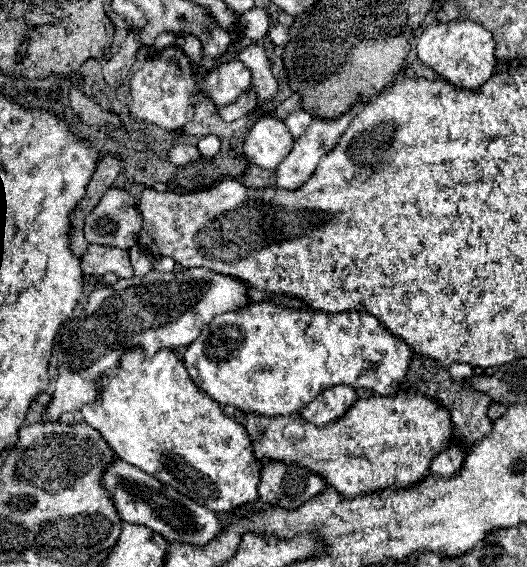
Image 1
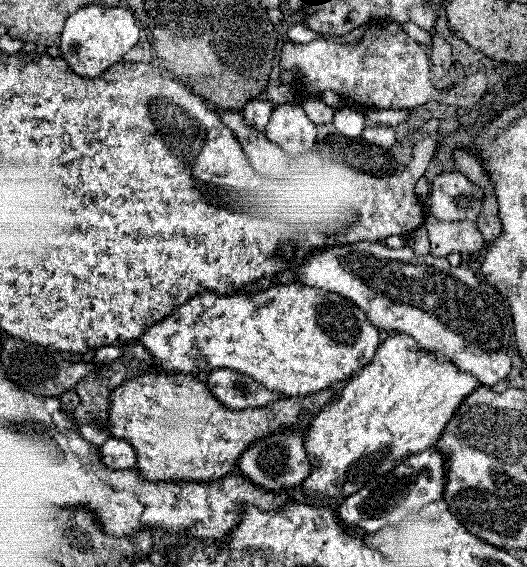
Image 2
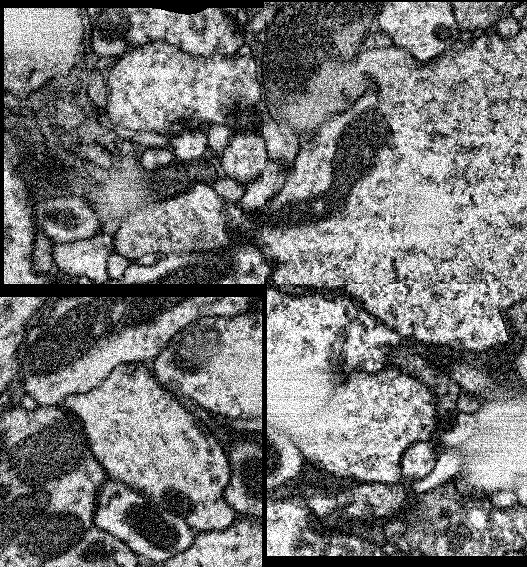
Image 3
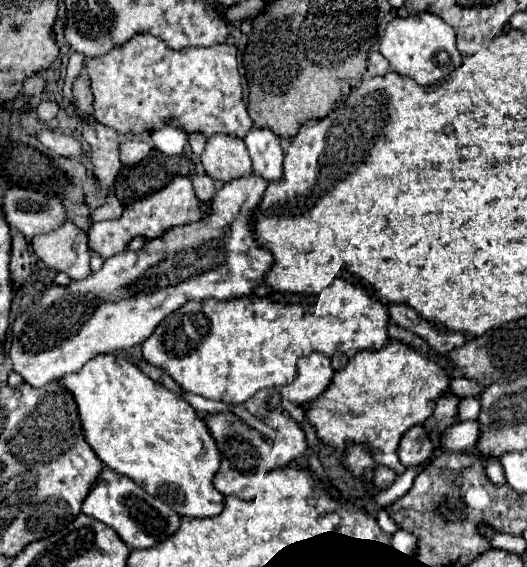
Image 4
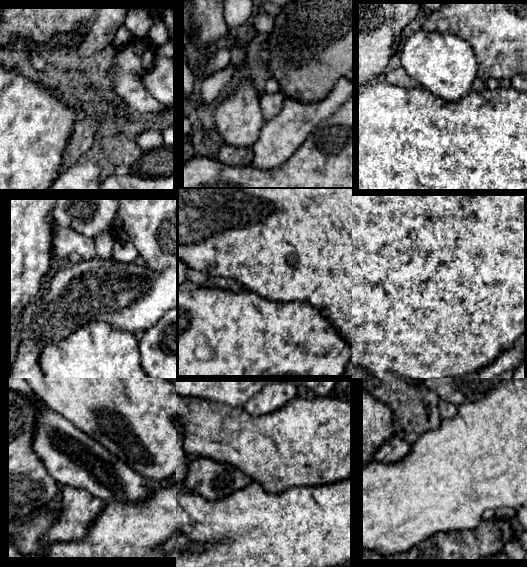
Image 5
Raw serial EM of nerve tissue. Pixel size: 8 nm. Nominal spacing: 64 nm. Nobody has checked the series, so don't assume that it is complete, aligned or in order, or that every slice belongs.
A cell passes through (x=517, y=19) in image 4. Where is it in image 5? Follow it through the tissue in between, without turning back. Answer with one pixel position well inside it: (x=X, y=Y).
(x=524, y=82)

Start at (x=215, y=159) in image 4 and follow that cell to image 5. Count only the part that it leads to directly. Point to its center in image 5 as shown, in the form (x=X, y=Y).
(x=238, y=121)

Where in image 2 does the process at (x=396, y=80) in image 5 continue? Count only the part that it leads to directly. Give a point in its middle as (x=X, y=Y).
(x=137, y=54)

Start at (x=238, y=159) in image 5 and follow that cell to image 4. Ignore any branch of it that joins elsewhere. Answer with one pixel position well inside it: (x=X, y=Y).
(x=205, y=187)

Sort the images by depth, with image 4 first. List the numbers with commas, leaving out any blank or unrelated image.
4, 3, 2, 1, 5

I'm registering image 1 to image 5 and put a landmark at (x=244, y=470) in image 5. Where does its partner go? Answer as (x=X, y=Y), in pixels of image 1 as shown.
(x=312, y=477)

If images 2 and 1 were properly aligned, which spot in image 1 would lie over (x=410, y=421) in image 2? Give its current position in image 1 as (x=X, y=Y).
(x=156, y=442)

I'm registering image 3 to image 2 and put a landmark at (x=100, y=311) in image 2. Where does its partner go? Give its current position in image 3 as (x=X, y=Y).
(x=437, y=314)

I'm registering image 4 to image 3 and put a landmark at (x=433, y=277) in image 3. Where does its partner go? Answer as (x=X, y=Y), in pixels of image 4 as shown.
(x=433, y=247)

